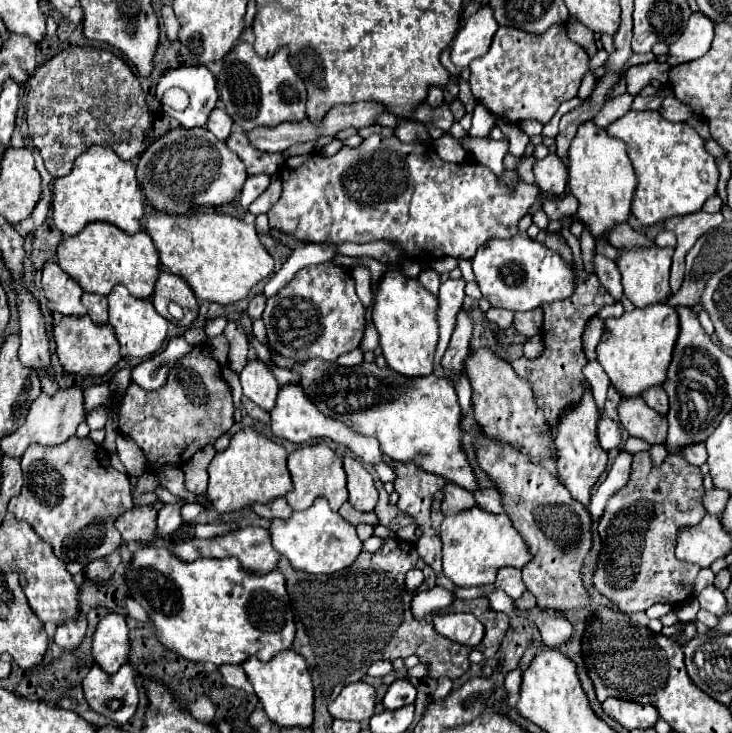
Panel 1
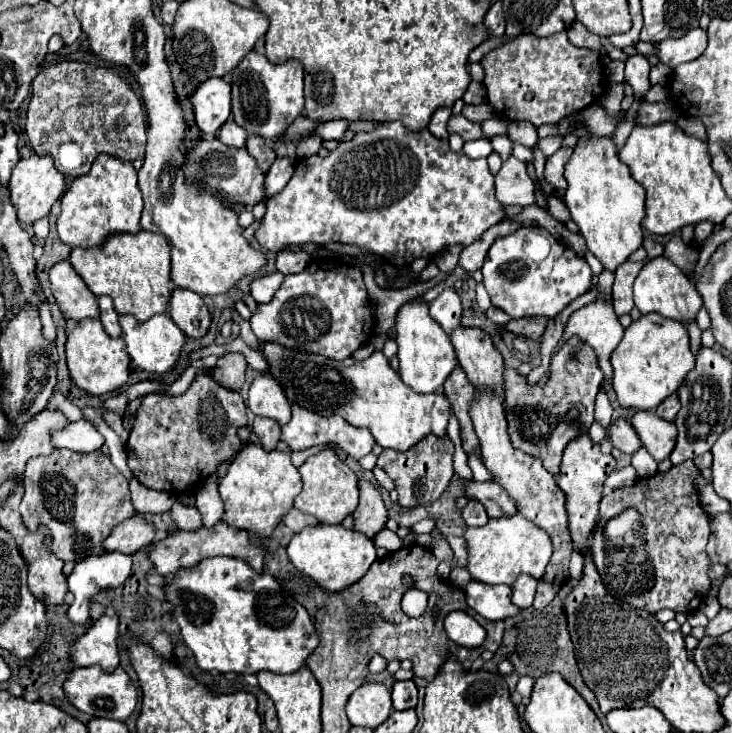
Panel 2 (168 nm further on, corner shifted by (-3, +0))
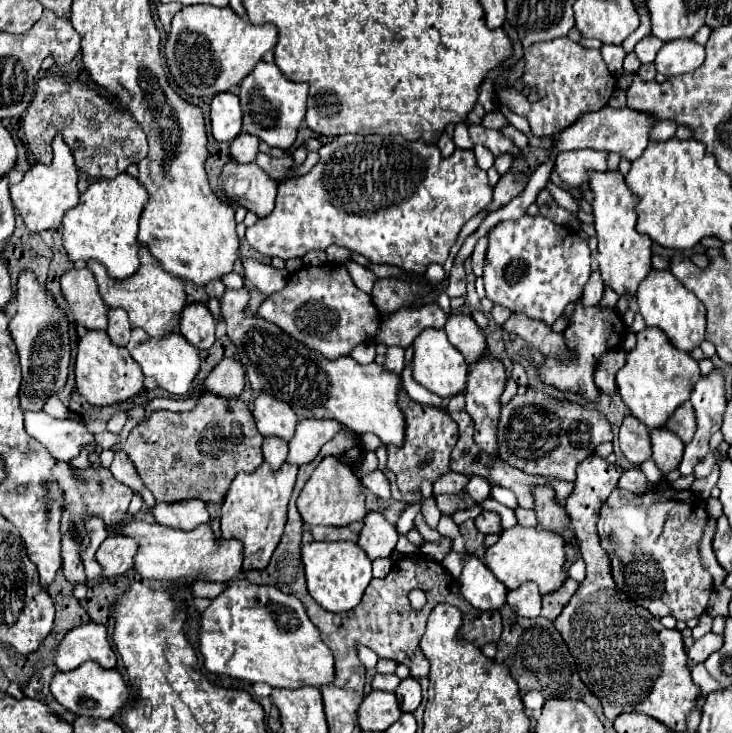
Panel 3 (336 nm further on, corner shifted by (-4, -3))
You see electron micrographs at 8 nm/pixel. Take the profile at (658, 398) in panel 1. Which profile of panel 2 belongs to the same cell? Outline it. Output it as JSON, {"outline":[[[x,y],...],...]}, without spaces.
{"outline":[[[675,394],[675,396],[669,396],[667,400],[663,400],[663,404],[659,404],[659,408],[655,408],[655,414],[657,414],[659,418],[663,418],[663,420],[673,422],[679,410],[681,410],[681,404],[679,404],[679,398],[677,398],[677,394]]]}

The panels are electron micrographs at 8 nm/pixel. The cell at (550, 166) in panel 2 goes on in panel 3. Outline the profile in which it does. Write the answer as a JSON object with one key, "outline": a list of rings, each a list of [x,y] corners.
{"outline":[[[578,149],[578,151],[564,151],[556,157],[554,171],[562,179],[562,183],[570,187],[580,187],[588,181],[588,169],[606,171],[606,151],[594,149]]]}

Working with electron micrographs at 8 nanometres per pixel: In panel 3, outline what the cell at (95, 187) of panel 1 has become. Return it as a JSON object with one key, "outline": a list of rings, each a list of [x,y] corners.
{"outline":[[[128,173],[90,183],[88,189],[80,195],[80,203],[66,211],[62,219],[62,245],[68,257],[72,261],[100,261],[114,279],[130,277],[140,265],[136,235],[144,203],[148,203],[148,193],[138,183],[138,179],[130,177]]]}

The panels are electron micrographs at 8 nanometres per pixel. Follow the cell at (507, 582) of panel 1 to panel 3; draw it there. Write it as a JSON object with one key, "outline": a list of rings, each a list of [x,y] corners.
{"outline":[[[524,583],[522,587],[510,591],[508,605],[520,617],[538,617],[540,615],[540,591],[536,583]]]}

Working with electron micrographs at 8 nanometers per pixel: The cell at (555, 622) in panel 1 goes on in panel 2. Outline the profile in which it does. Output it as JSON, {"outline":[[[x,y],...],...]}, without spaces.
{"outline":[[[471,580],[465,586],[467,606],[473,608],[477,614],[481,614],[487,620],[505,620],[519,612],[519,608],[511,604],[509,592],[511,588],[507,584],[491,586],[491,584]]]}

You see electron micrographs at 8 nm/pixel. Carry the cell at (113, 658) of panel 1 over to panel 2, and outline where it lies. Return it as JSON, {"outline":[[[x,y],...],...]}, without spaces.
{"outline":[[[103,614],[95,624],[87,628],[71,646],[71,662],[75,666],[99,664],[105,672],[113,672],[119,666],[119,618],[115,614]]]}

